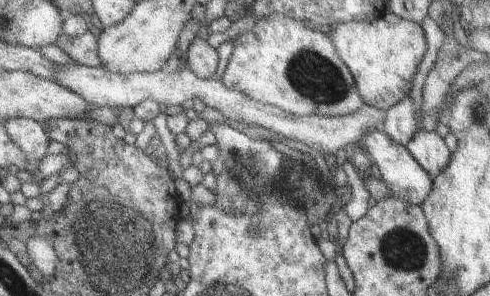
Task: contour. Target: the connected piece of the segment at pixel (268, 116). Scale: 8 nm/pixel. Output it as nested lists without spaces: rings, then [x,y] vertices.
[[[182,61],[182,67],[178,67],[174,73],[169,73],[163,69],[154,72],[137,72],[130,74],[116,74],[102,69],[98,69],[94,64],[84,66],[82,64],[56,65],[56,77],[48,79],[52,82],[78,93],[86,103],[94,106],[126,107],[131,109],[140,103],[142,99],[152,99],[156,103],[166,106],[180,106],[185,100],[198,98],[206,107],[215,109],[223,117],[231,121],[242,124],[257,125],[268,131],[292,140],[297,140],[304,144],[312,145],[314,149],[322,149],[330,154],[335,154],[339,149],[349,143],[360,141],[360,137],[368,129],[378,129],[383,122],[385,111],[376,109],[372,105],[363,104],[353,113],[344,116],[316,116],[308,115],[296,117],[288,115],[272,105],[260,105],[244,95],[240,95],[234,89],[226,89],[218,80],[214,78],[196,78]]]

